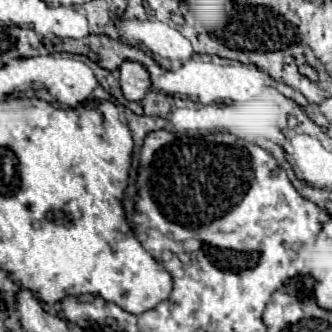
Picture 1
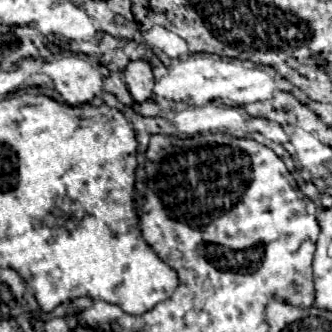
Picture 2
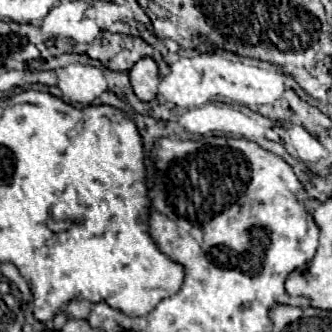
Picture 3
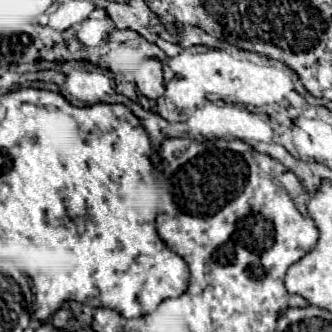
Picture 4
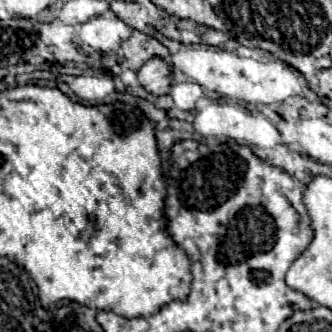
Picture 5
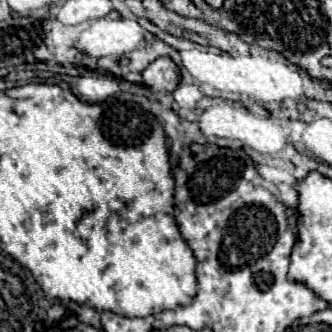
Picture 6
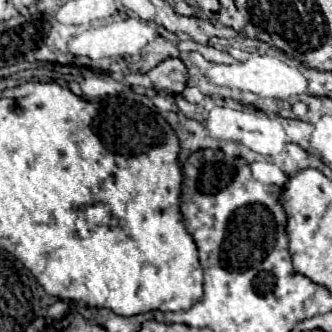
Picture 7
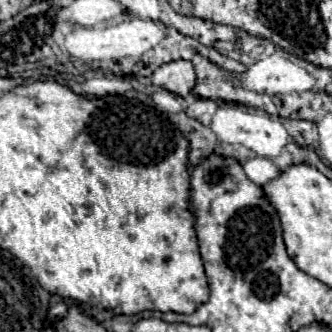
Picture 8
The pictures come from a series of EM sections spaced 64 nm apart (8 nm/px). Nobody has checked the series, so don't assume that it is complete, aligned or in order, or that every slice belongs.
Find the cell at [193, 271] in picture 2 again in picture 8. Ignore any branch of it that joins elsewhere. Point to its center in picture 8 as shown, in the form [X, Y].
[257, 295]

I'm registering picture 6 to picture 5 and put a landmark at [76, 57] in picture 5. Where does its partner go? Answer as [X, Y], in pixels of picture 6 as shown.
[76, 57]

